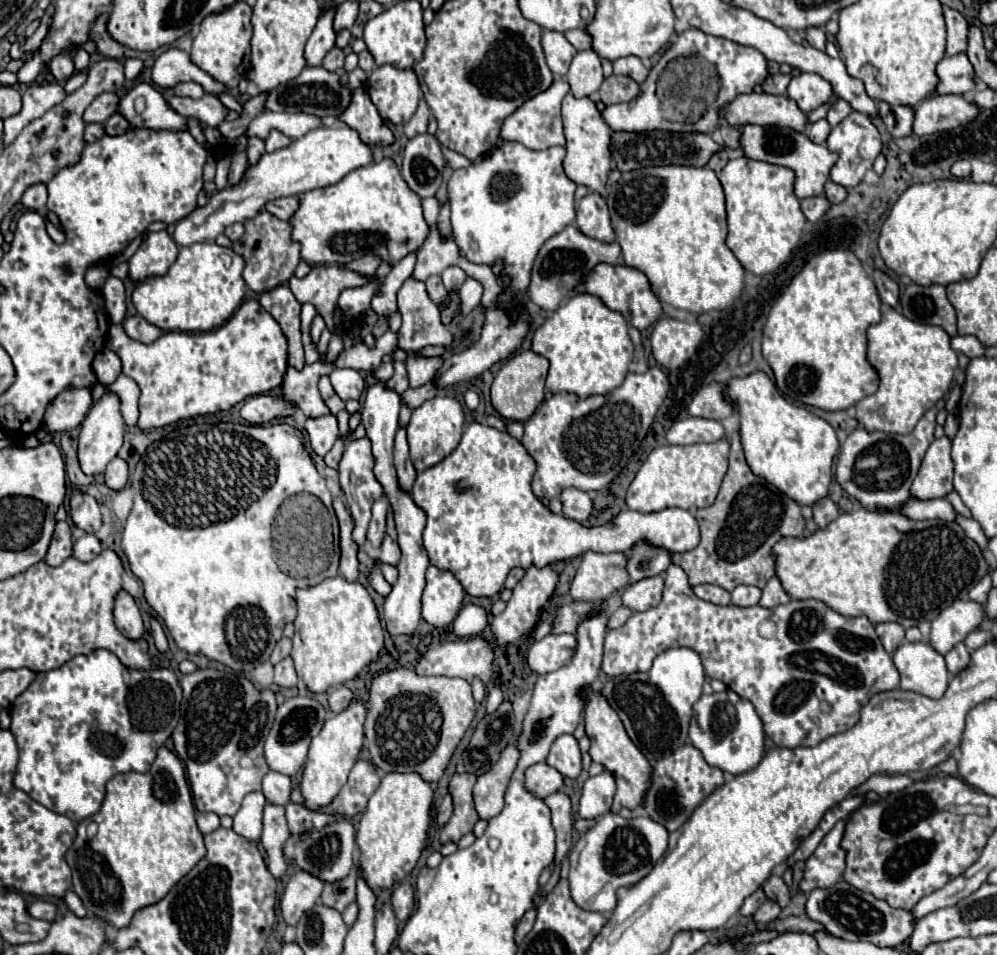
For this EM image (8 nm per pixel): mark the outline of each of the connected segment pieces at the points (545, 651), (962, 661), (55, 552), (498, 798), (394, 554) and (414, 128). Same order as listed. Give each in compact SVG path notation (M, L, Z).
M547 635L535 641L527 651L527 665L533 673L545 675L563 667L575 649L575 635Z
M957 643L947 655L945 655L945 663L951 675L955 675L957 671L961 671L967 663L969 663L969 651L965 647L965 643Z
M57 521L55 525L55 533L53 533L53 541L51 547L47 551L47 565L57 567L61 565L67 557L73 555L73 539L71 539L71 527L67 521Z
M517 743L507 745L501 751L499 761L477 779L477 785L473 789L475 797L475 809L481 819L491 819L503 809L505 789L509 785L509 777L513 775L513 769L517 767Z
M389 511L389 515L387 515L387 535L385 535L385 541L379 549L379 561L389 563L389 565L397 565L399 559L401 559L401 549L397 545L397 531L395 531L395 523L393 523L393 515Z
M421 99L415 115L405 123L405 135L407 135L409 139L415 137L415 135L421 135L421 133L427 131L427 125L429 125L429 107L427 107L427 103Z

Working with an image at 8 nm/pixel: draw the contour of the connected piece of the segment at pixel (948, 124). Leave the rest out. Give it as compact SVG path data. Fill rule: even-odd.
M935 95L927 97L915 109L913 131L917 135L951 131L957 125L965 125L965 121L973 121L977 117L979 107L963 95Z

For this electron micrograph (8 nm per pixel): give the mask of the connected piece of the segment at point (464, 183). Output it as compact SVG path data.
M503 143L497 151L465 169L453 171L449 179L451 227L459 251L471 263L503 263L501 277L509 277L495 309L505 309L517 319L531 303L525 297L533 261L541 245L575 221L575 189L563 171L565 147L545 151L527 149L521 143Z

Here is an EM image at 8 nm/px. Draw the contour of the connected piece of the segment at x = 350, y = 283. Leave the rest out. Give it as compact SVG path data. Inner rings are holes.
M313 265L305 277L299 279L293 275L289 279L289 289L299 303L315 305L317 313L325 319L327 329L339 333L341 329L337 329L333 321L333 307L339 293L347 287L361 287L369 281L375 281L375 277L361 277L359 273L353 273L341 265Z

